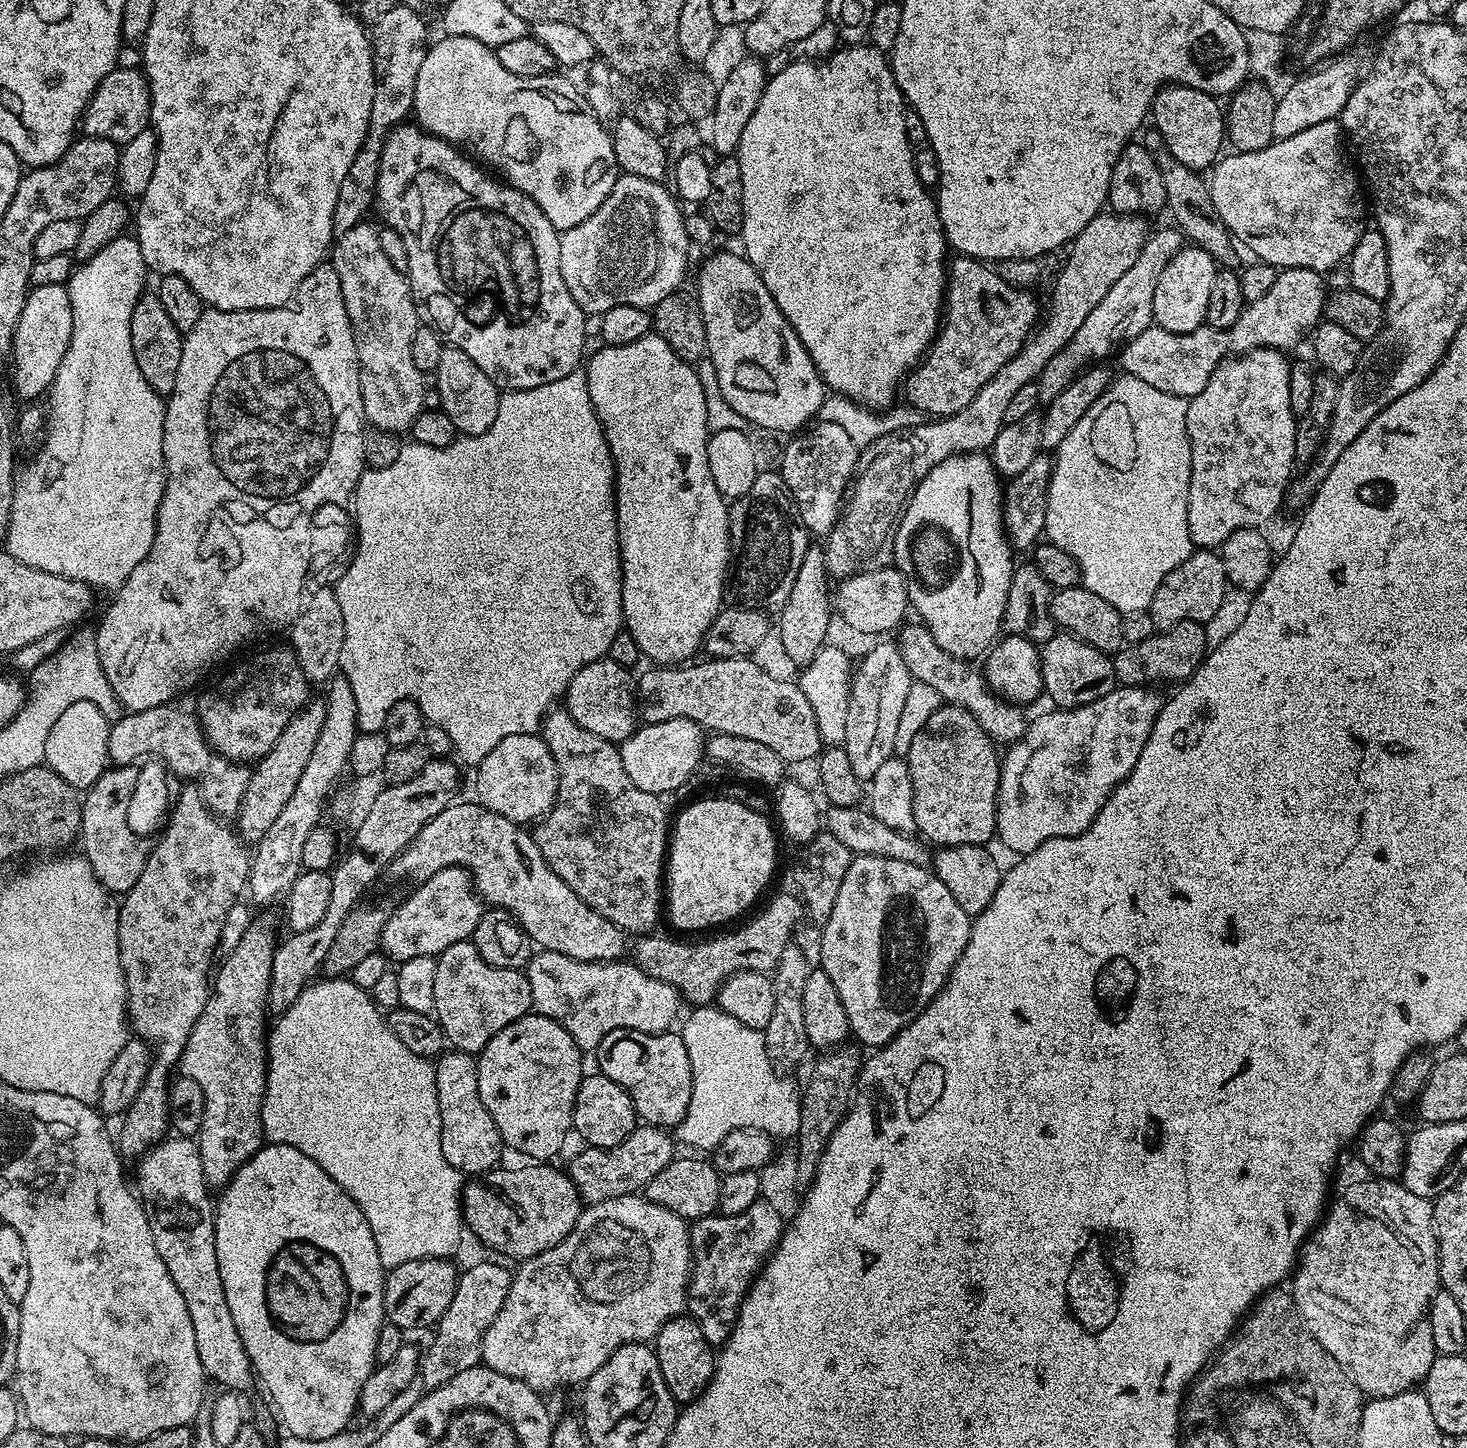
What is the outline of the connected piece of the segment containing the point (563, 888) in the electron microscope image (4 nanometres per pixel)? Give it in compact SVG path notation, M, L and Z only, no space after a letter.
M453 802L449 804L446 810L442 810L442 814L435 816L426 826L422 826L422 830L410 841L406 846L406 850L402 850L402 854L397 856L390 865L391 875L396 875L400 880L412 880L411 882L419 882L428 880L434 874L438 874L438 870L446 870L447 868L465 868L472 876L472 887L476 889L476 895L480 897L485 905L501 908L506 910L514 917L517 922L526 930L526 934L532 939L533 945L537 949L546 952L557 952L558 954L566 954L575 960L619 960L625 955L626 944L624 948L624 939L626 933L614 922L610 922L606 918L602 918L602 914L598 914L598 910L594 910L590 906L586 906L586 902L582 902L582 898L578 898L578 894L574 894L574 890L570 890L570 886L566 886L566 882L562 882L562 878L558 878L558 874L554 874L554 870L550 870L550 866L546 862L546 858L542 858L542 850L538 850L536 845L536 837L527 827L510 822L510 818L502 818L502 814L494 814L494 810L485 808L479 802L471 802L472 804L459 804Z

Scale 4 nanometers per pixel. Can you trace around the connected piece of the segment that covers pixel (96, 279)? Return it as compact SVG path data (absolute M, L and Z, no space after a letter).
M123 234L94 254L88 261L81 263L73 271L66 285L70 298L70 310L74 318L70 346L62 358L62 366L58 366L58 374L50 389L52 396L52 413L46 416L44 449L37 454L36 460L19 469L14 490L14 510L10 518L9 530L12 532L11 556L18 558L26 566L34 566L38 570L46 570L50 574L65 576L71 580L85 580L94 590L109 588L115 590L123 586L126 578L130 578L130 570L150 554L150 546L156 534L156 515L158 506L164 497L164 454L162 452L162 434L164 433L164 409L166 400L161 393L155 392L142 378L142 370L138 370L138 362L134 362L134 350L130 342L130 318L134 314L134 306L145 295L144 276L149 270L144 264L140 244L131 235Z

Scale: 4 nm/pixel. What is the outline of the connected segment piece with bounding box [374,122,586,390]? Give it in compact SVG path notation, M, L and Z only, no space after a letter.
M405 122L393 128L384 139L384 153L380 159L380 173L376 187L375 211L380 211L383 223L387 227L398 230L406 242L408 255L408 283L412 285L412 296L416 300L416 311L419 319L427 327L434 329L445 345L462 350L462 354L478 362L478 366L501 390L533 388L546 386L546 382L558 382L558 378L566 378L566 374L577 371L585 359L584 352L584 320L586 314L574 302L570 290L566 290L566 282L562 282L560 269L560 232L548 221L546 214L534 201L518 189L501 182L491 180L479 163L473 162L455 144L447 144L442 138L425 132L423 128L412 122Z

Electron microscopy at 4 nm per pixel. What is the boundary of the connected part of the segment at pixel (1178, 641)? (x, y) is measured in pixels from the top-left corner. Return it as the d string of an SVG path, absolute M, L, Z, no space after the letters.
M1178 622L1178 626L1157 631L1155 636L1146 638L1137 644L1128 644L1112 656L1112 665L1116 671L1117 681L1130 688L1157 686L1163 680L1183 682L1192 675L1202 663L1209 651L1208 636L1205 625L1198 622Z

